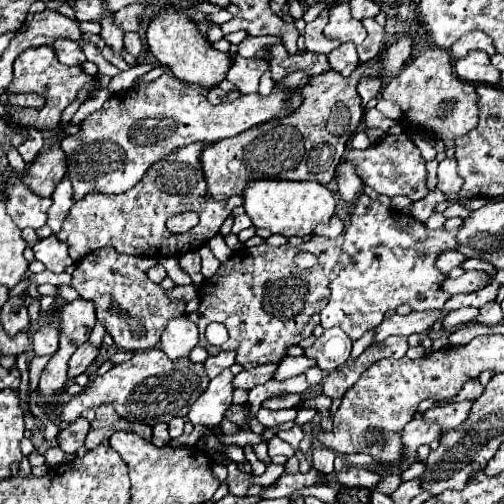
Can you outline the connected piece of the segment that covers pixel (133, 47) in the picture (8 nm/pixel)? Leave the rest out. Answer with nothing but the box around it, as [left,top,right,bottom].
[124,33,142,57]

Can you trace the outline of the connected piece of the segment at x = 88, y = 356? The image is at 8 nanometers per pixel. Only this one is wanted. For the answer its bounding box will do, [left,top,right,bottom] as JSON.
[66,343,98,387]

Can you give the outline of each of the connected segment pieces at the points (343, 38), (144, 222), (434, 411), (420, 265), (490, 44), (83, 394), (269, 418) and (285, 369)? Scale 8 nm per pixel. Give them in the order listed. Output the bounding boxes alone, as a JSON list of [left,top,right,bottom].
[[324,1,366,45],[56,143,244,263],[422,401,472,437],[320,195,456,341],[450,33,496,59],[58,349,210,427],[258,409,296,425],[272,355,316,381]]

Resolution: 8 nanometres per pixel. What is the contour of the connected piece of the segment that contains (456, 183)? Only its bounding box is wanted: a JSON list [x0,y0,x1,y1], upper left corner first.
[438,159,462,203]

